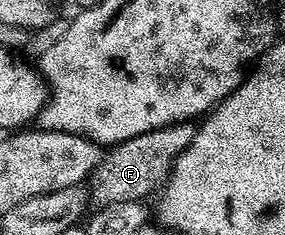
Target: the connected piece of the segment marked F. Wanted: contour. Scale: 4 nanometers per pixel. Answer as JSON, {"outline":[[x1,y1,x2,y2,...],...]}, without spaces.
{"outline":[[191,122,170,124,114,145,89,177,90,203,99,208,108,208,111,204,121,202,143,202,150,192,158,193,166,185,167,177,171,175,171,167,193,142,196,131,196,125]]}

